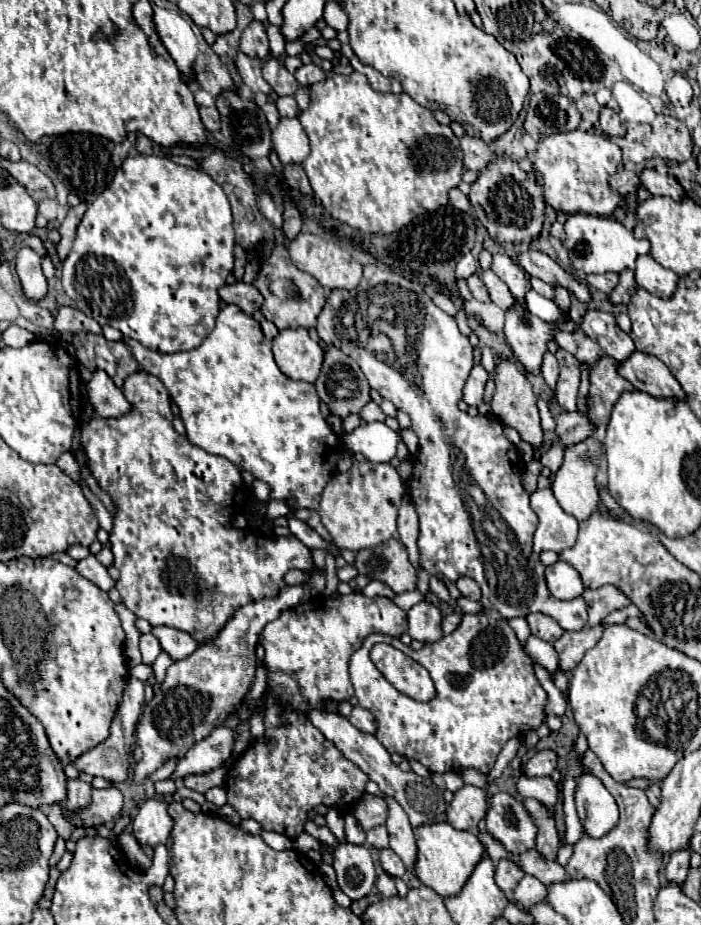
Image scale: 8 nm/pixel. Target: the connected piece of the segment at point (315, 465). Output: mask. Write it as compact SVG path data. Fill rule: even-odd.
M236 305L220 309L214 331L204 343L186 353L156 353L138 341L128 341L128 349L136 357L142 371L158 377L168 389L174 403L180 407L180 417L186 427L186 439L212 453L226 457L238 469L252 473L256 479L270 485L270 499L286 501L294 507L318 509L324 485L338 473L338 461L328 461L330 451L340 445L340 439L320 413L320 399L316 387L306 381L286 377L272 355L270 341L264 337L260 323L242 313Z

